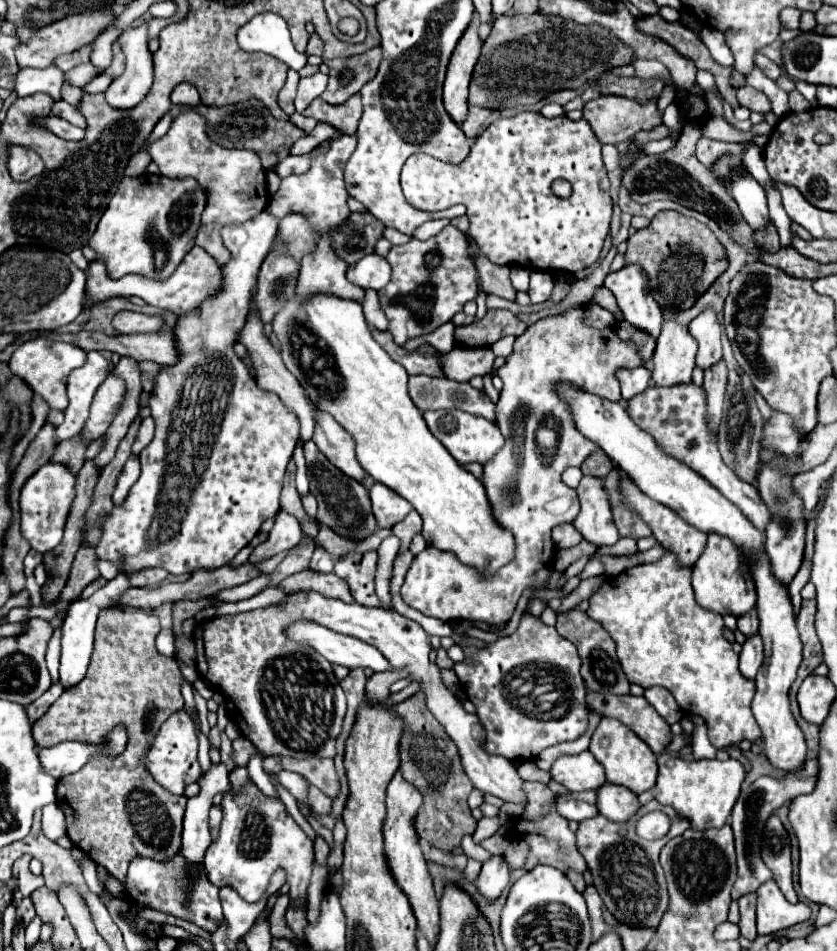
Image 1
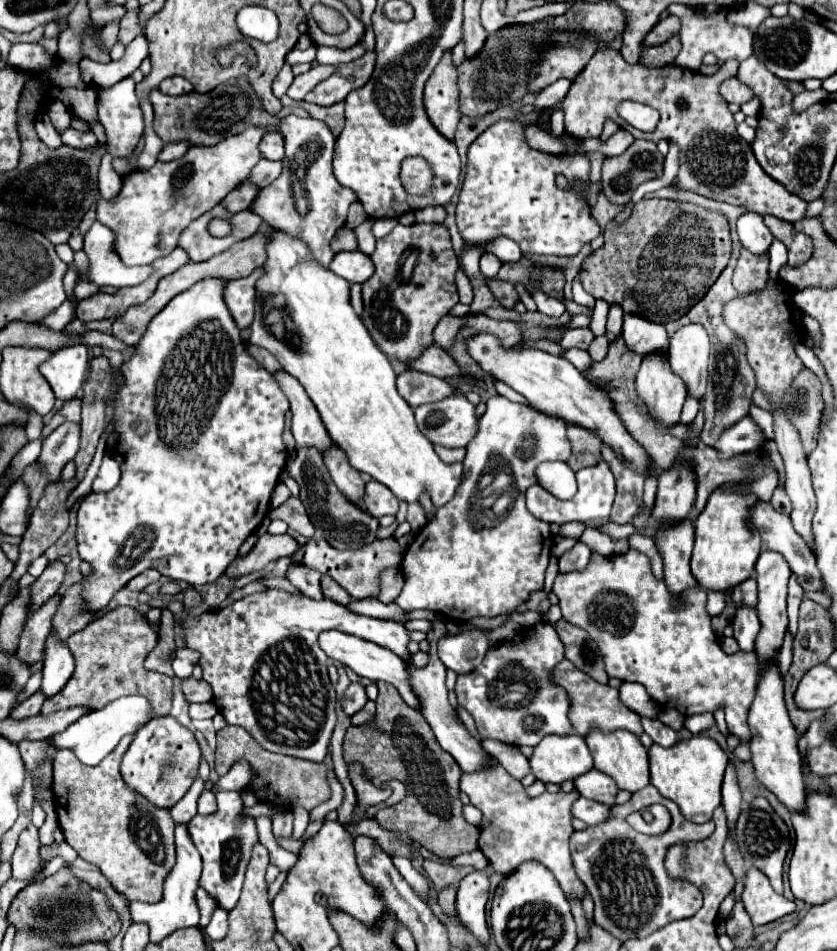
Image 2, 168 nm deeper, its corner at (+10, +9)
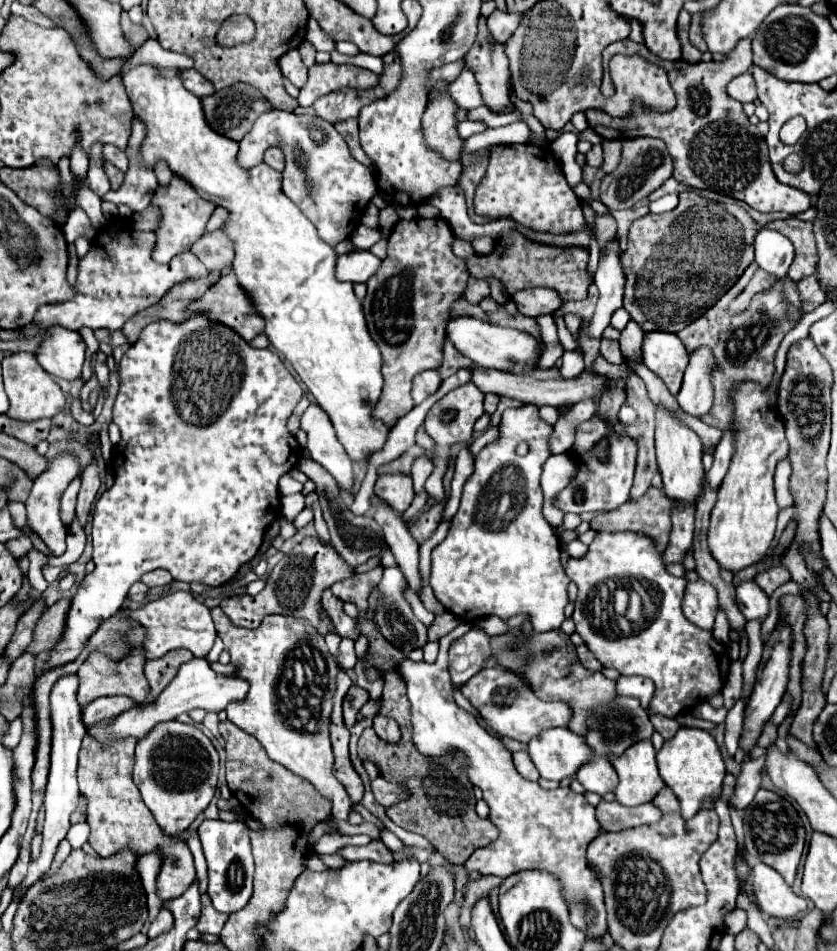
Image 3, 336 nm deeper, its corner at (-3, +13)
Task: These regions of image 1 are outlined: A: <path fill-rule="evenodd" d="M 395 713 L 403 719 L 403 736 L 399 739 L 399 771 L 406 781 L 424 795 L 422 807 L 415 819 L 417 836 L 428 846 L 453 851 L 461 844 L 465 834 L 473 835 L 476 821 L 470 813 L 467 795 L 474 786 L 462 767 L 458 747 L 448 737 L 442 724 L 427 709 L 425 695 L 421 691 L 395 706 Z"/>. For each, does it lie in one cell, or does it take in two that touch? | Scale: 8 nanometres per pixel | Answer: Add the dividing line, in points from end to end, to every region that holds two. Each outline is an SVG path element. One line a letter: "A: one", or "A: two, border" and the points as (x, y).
A: one

